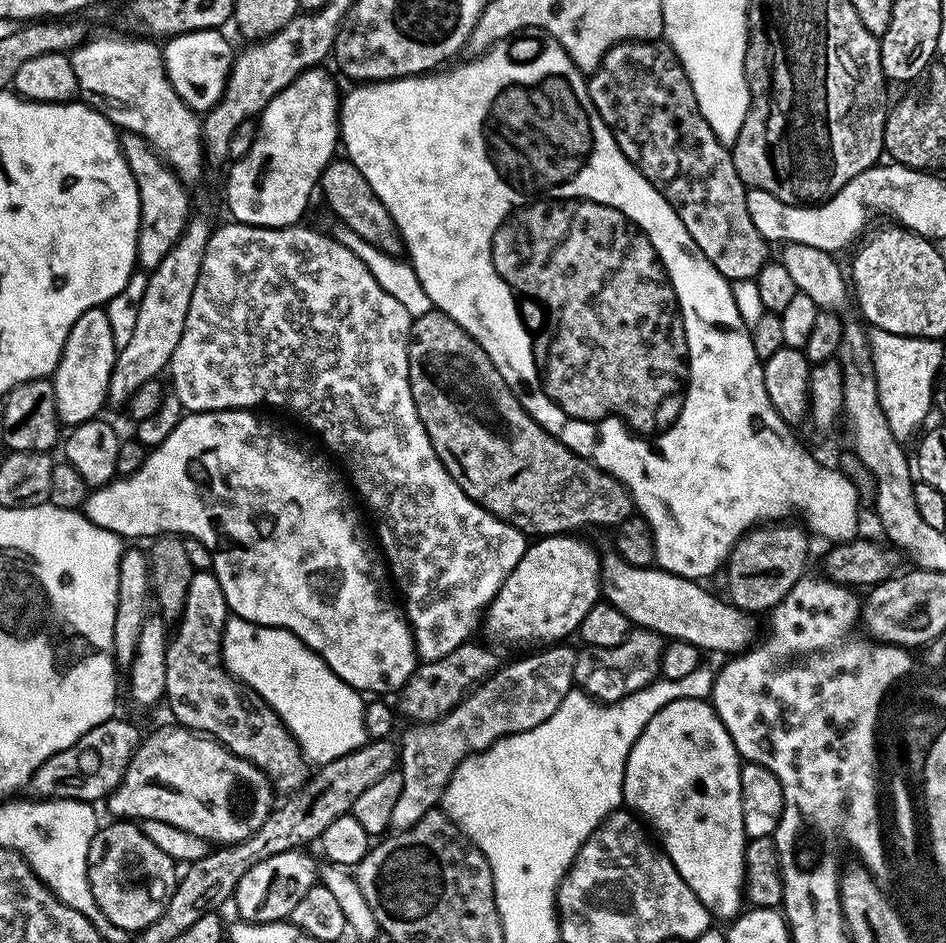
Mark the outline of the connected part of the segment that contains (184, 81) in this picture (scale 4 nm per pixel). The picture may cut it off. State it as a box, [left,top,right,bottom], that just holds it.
[163,30,234,114]

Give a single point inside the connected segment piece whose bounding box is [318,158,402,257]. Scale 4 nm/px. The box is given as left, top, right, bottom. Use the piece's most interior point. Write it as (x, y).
(348, 195)

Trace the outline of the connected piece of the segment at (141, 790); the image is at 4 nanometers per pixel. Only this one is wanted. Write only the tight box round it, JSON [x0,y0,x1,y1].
[106,722,274,846]

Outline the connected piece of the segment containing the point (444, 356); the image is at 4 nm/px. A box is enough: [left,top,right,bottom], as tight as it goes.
[408,310,634,538]

